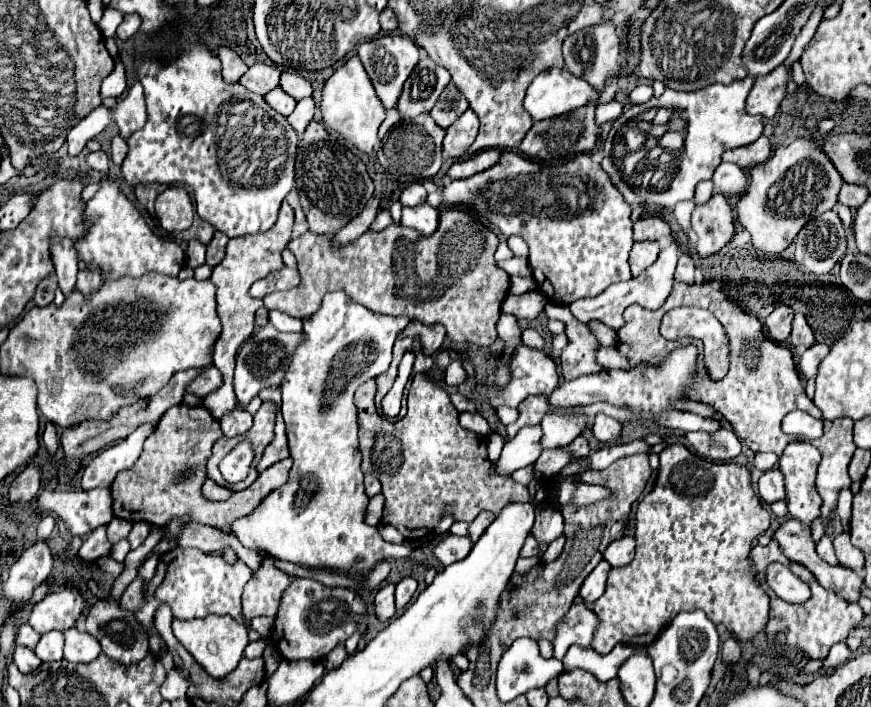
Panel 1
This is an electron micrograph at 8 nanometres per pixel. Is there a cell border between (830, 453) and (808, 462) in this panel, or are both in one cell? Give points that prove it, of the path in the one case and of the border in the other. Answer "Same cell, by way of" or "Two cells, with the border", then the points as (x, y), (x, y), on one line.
Two cells, with the border (810, 526), (814, 520), (818, 519), (818, 516), (821, 516), (822, 509), (822, 497), (816, 488), (821, 454), (811, 442)

